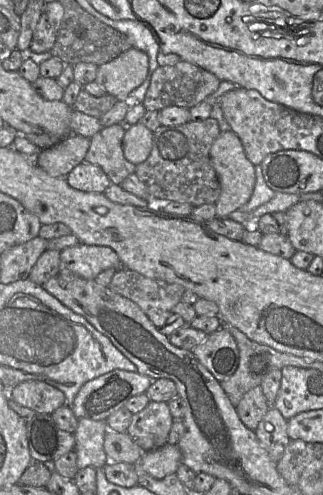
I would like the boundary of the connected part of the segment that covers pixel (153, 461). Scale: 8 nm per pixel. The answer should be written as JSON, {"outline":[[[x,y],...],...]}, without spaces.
{"outline":[[[166,444],[162,448],[143,453],[139,463],[147,474],[162,479],[169,474],[176,474],[182,464],[182,453],[177,444]]]}

